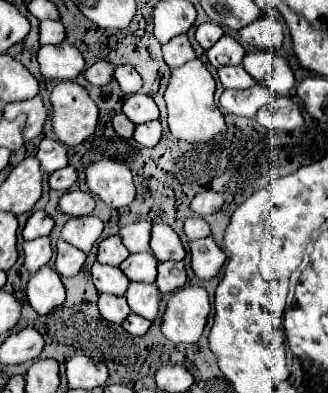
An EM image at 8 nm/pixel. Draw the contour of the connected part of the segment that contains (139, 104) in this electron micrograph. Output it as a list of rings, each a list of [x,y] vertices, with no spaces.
[[[136,93],[124,101],[124,115],[134,125],[140,125],[140,123],[148,123],[148,121],[158,119],[158,107],[152,97]]]

